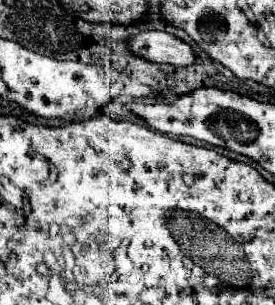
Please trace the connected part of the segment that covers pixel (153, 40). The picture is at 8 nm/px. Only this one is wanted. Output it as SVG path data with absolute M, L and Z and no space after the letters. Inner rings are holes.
M140 31L128 37L128 49L152 63L170 63L176 67L186 67L196 61L194 51L182 39L164 31Z

